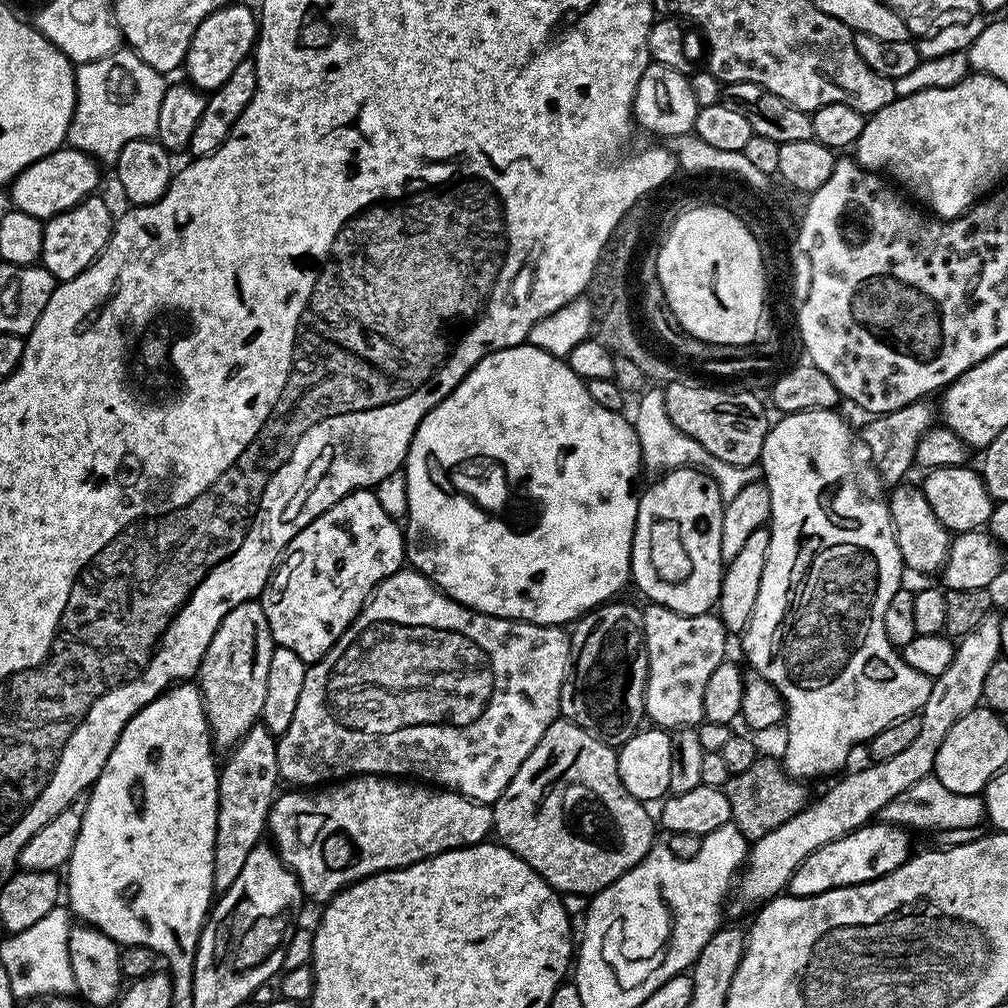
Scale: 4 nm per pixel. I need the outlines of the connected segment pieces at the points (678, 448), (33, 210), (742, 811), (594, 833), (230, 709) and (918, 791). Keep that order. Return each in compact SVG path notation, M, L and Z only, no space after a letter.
M663 394L656 396L656 408L637 410L636 416L634 415L634 427L640 443L640 459L645 469L653 468L656 474L663 474L674 468L699 468L701 472L706 472L711 476L718 486L720 497L725 502L733 500L742 491L742 486L753 483L754 476L752 476L751 467L743 468L734 466L730 462L722 462L714 458L714 454L706 450L706 446L698 446L694 438L682 434L682 430L678 430L678 426L674 426L674 422L670 422L666 414L666 398Z
M61 146L57 152L38 158L26 170L22 170L12 180L11 207L22 210L22 214L34 214L39 220L49 220L74 206L78 206L88 196L97 191L100 184L101 165L93 160L87 152L80 152L71 146Z
M764 755L756 759L750 770L731 773L728 783L723 787L732 807L731 823L742 830L742 834L750 842L761 840L766 834L770 834L770 830L778 830L782 822L790 822L794 814L803 810L810 800L810 795L804 788L807 787L801 781L784 771L779 759L771 760Z
M557 718L546 730L546 734L542 734L542 738L538 742L538 746L534 746L534 750L530 750L530 754L526 758L526 762L522 762L522 766L518 766L518 774L514 774L514 778L510 778L510 782L506 786L506 790L502 790L502 794L492 808L492 823L494 825L494 836L499 843L510 849L518 858L522 858L535 872L546 881L551 888L556 889L557 893L565 894L569 892L572 896L584 896L583 898L591 898L597 892L601 892L606 886L610 886L610 882L614 882L618 878L622 878L622 874L626 874L634 866L638 866L642 862L642 858L657 843L658 824L652 816L647 812L645 801L634 798L634 794L630 794L630 790L626 790L626 786L622 786L622 778L618 774L618 762L616 757L617 749L610 744L603 744L598 738L594 738L594 734L590 734L586 730L582 730L582 726L578 726L574 722Z
M247 600L232 608L214 630L210 646L200 663L198 687L204 700L208 731L217 749L231 750L260 720L262 702L266 702L266 677L270 675L270 654L274 645L270 622L266 622L263 603Z
M935 774L922 778L910 786L910 790L902 790L894 802L886 802L879 819L886 824L895 824L898 828L913 830L921 828L924 832L964 832L967 828L976 828L986 820L983 795L954 794L954 790L946 790L942 782L938 782Z

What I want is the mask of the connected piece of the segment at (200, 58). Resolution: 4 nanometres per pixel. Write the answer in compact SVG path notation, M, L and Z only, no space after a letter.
M230 2L225 8L214 10L194 30L192 41L188 47L188 53L184 55L183 71L188 71L187 83L192 87L200 89L205 94L215 92L230 74L234 74L234 69L238 67L238 62L249 59L253 55L258 39L258 16L244 4Z

